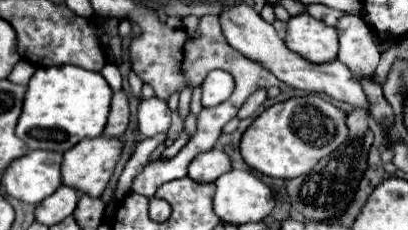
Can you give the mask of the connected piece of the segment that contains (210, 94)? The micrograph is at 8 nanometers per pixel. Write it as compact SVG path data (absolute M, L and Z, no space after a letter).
M211 71L203 81L203 107L215 107L229 99L235 89L235 81L225 71Z

